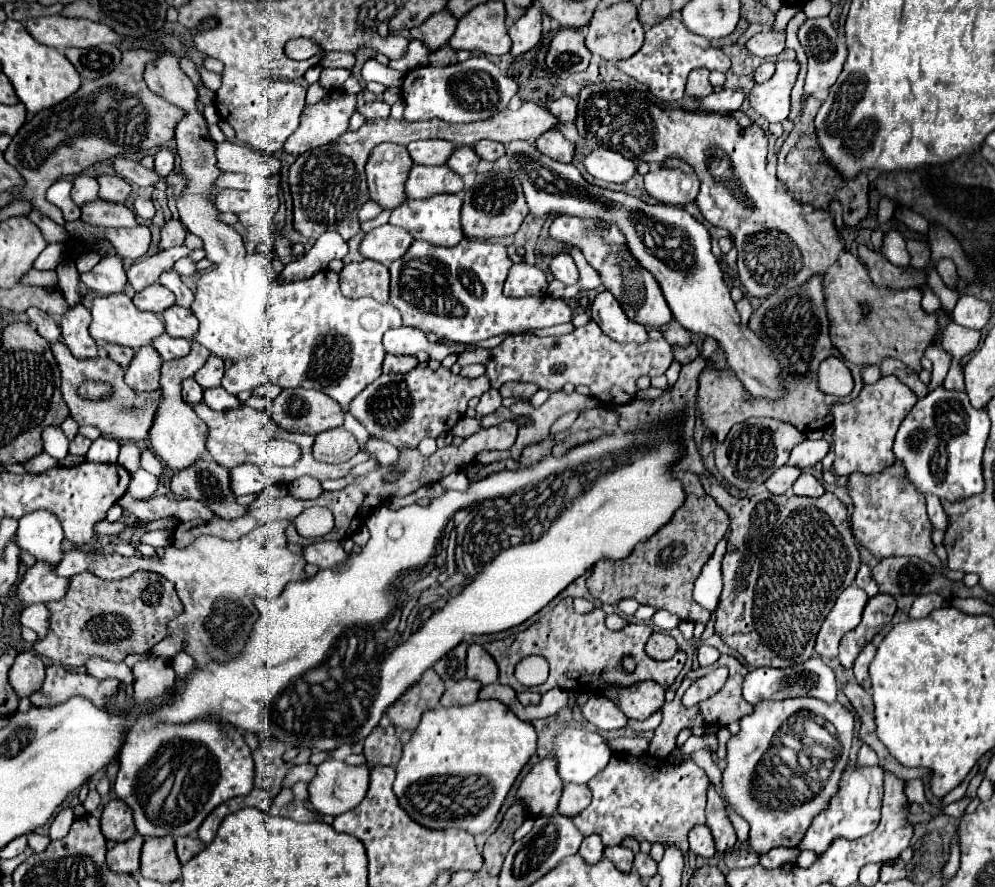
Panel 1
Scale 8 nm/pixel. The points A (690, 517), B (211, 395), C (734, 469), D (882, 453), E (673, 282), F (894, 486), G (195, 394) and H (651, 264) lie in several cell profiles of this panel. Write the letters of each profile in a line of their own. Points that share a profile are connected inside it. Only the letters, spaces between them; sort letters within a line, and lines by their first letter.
A
B
C
D
E H
F
G

